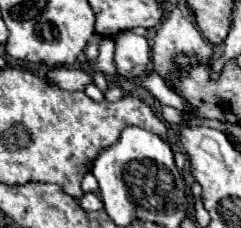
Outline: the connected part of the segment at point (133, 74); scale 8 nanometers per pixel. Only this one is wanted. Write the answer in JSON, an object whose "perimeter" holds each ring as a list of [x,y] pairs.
{"perimeter":[[[130,30],[120,32],[116,36],[114,62],[116,62],[118,74],[124,78],[138,78],[146,74],[146,68],[150,64],[150,46],[146,38]]]}

